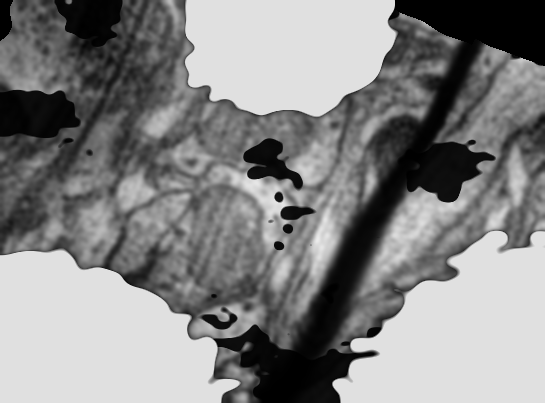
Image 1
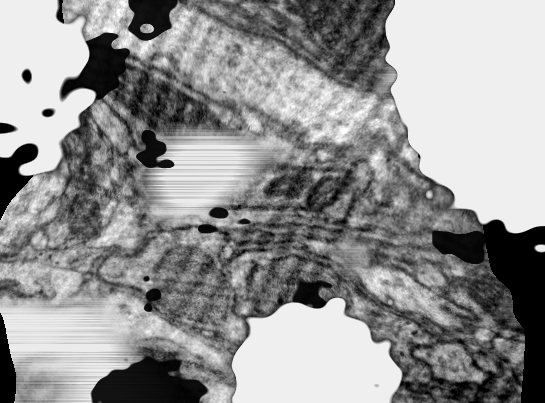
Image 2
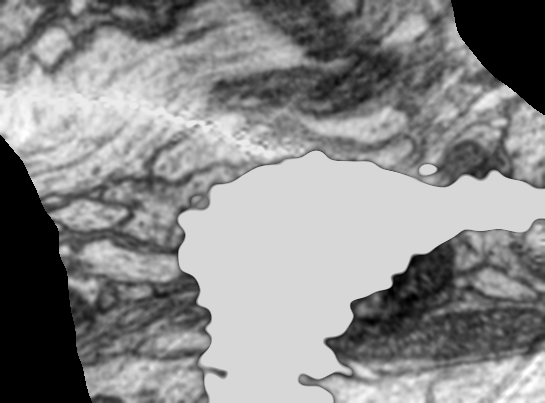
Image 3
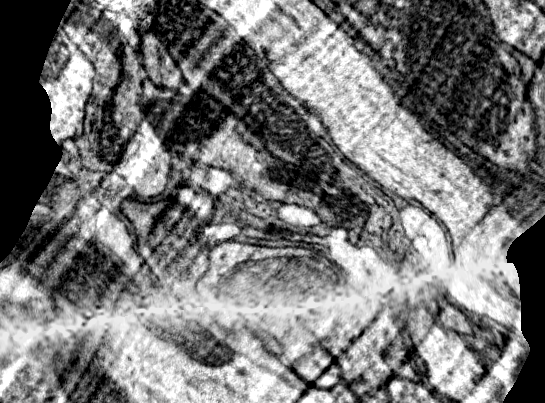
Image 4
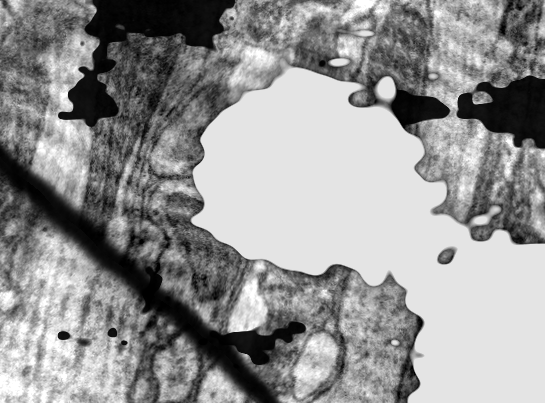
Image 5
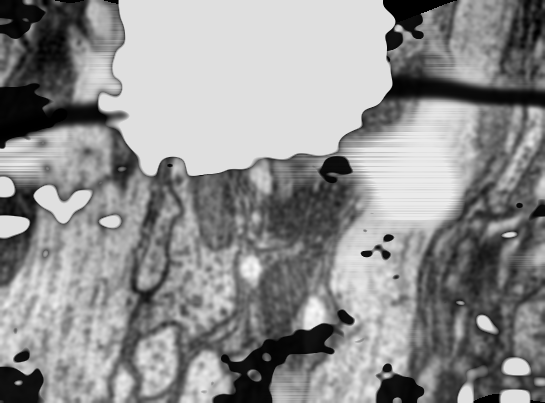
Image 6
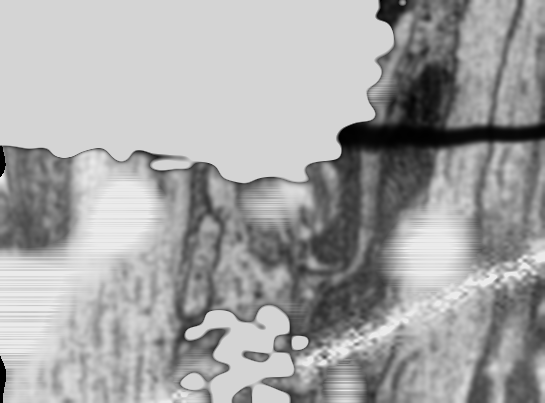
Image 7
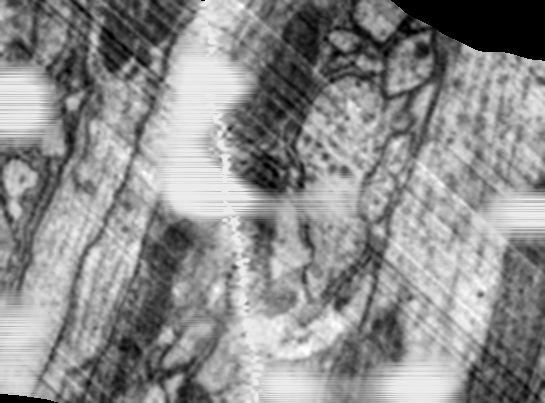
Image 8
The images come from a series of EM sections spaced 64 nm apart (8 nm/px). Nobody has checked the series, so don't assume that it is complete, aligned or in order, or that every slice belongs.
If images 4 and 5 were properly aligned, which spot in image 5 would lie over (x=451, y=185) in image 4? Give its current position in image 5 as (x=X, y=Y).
(x=379, y=361)

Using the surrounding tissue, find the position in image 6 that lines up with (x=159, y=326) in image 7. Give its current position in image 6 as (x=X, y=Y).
(x=114, y=298)

